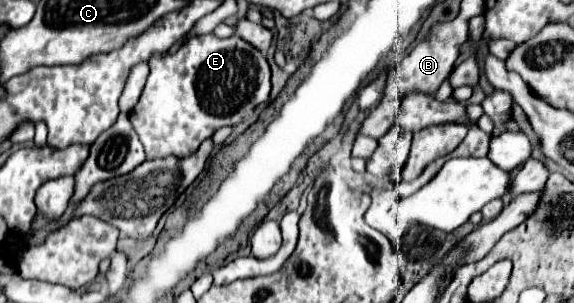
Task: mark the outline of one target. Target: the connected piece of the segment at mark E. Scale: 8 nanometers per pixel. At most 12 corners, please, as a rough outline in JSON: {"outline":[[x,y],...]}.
{"outline":[[235,35],[153,55],[129,121],[147,159],[187,157],[271,93]]}

